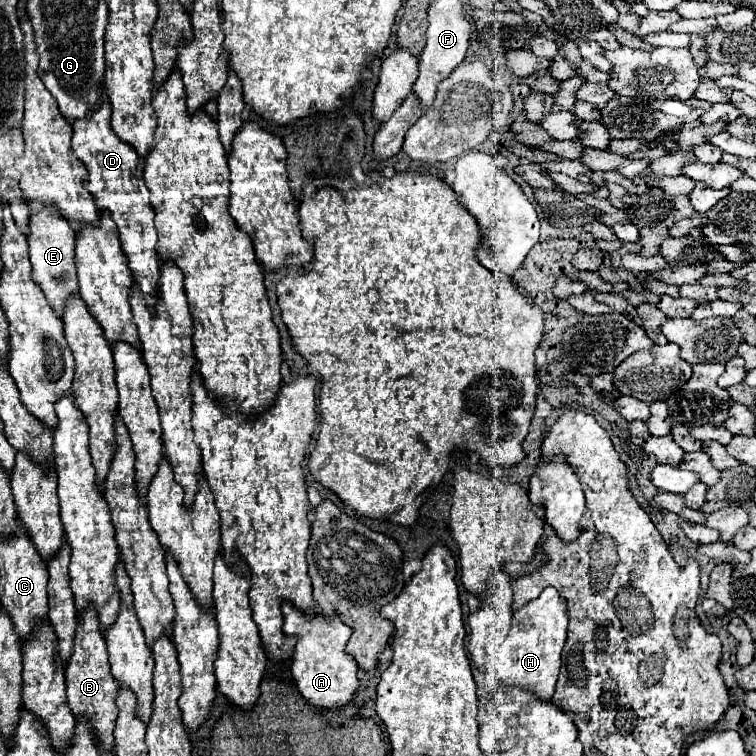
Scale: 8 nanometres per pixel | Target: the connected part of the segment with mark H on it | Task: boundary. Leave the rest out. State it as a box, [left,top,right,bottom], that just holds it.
[498,587,568,699]

